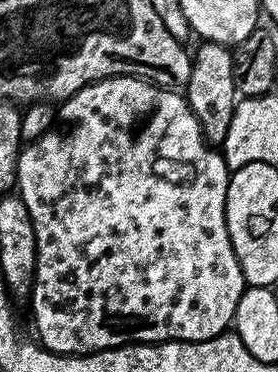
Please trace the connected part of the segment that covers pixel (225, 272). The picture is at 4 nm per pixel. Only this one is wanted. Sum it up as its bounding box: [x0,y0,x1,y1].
[17,75,245,355]

